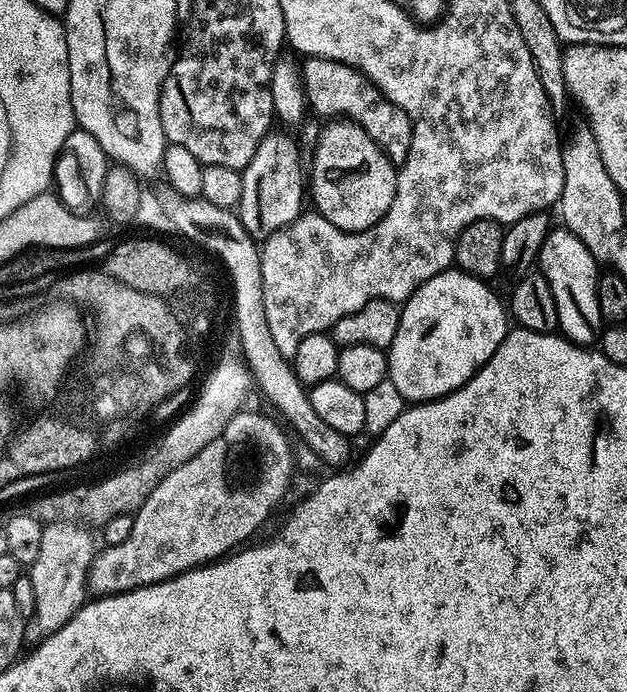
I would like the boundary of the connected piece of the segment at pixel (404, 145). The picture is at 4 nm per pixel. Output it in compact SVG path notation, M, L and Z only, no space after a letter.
M309 56L303 61L302 77L304 96L308 100L309 109L313 113L317 112L317 117L330 116L326 118L347 118L351 120L353 124L358 125L362 130L366 130L366 134L370 134L370 138L374 138L376 145L392 159L393 164L399 166L406 162L406 154L410 150L410 138L412 137L412 123L406 114L406 110L394 106L394 102L385 100L383 94L360 73L358 68L351 68L348 64L334 62L327 58Z

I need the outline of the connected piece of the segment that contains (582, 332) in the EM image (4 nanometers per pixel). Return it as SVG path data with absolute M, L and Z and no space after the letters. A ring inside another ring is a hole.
M553 227L541 244L538 271L546 278L546 282L550 282L554 306L558 306L559 331L573 344L595 345L602 331L602 317L596 293L601 273L596 272L596 268L598 261L590 254L590 250L586 250L582 238L574 235L569 228Z

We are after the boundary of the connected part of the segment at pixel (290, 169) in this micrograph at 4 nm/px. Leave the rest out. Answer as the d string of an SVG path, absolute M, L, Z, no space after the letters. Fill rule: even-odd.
M277 130L262 138L254 158L242 169L242 198L238 221L256 242L264 242L276 232L283 232L302 215L306 204L306 176L299 165L297 145Z

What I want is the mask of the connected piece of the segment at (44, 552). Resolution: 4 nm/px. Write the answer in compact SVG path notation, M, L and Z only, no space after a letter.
M57 518L44 524L38 558L34 558L30 565L34 586L34 618L30 622L30 632L36 638L51 636L63 624L70 622L72 615L84 607L90 592L88 571L97 554L98 545L92 541L91 534L87 532L89 529L83 523L75 524L68 519L72 518Z

